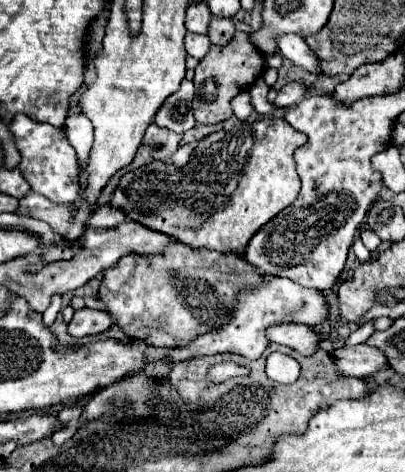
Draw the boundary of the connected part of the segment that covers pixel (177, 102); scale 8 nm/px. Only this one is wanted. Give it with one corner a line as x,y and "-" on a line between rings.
183,81
181,89
167,97
163,107
155,115
155,123
175,133
185,133
195,127
195,119
191,115
191,101
193,101
193,81

